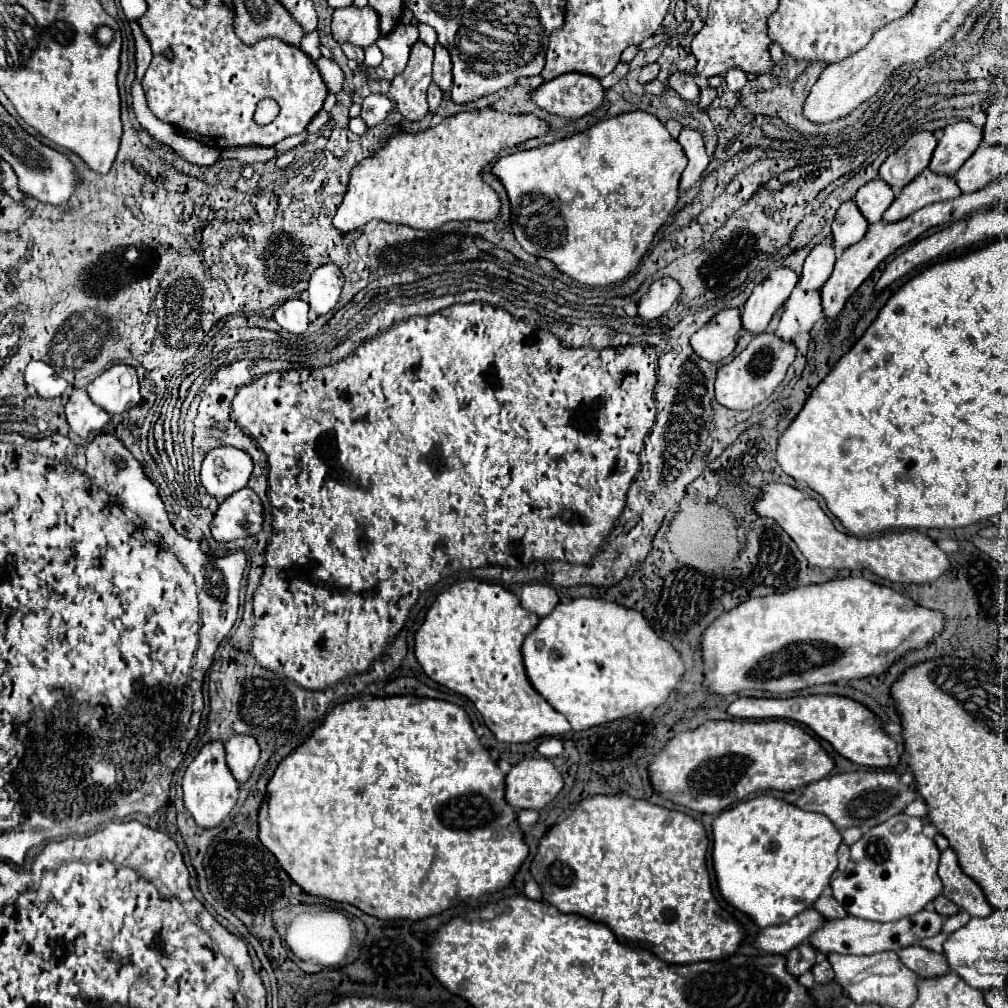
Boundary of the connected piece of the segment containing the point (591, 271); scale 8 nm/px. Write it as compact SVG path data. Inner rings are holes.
M632 111L632 113L618 115L618 117L612 117L612 119L606 119L606 121L598 121L596 125L586 129L584 133L566 137L562 141L554 141L550 145L542 145L542 147L536 147L536 149L516 151L512 155L506 155L494 165L492 173L500 177L502 185L508 191L508 197L510 197L510 203L512 203L512 231L516 235L516 241L522 245L522 249L526 253L534 255L534 257L550 259L562 273L576 279L578 283L596 287L596 285L618 283L618 281L626 279L628 275L632 275L636 271L640 259L644 257L650 243L654 241L656 231L666 223L670 213L676 209L678 181L680 181L680 175L682 175L684 169L686 169L686 155L684 155L680 143L676 139L672 139L670 133L666 131L666 127L658 121L658 117L654 117L650 113L642 113L642 111Z

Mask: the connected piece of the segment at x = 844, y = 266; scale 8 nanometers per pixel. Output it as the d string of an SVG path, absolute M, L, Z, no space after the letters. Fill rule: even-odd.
M976 191L976 193L964 193L956 199L950 201L940 201L940 203L932 203L922 207L920 211L912 213L910 217L898 221L898 223L874 223L868 227L868 233L862 241L854 243L852 247L848 247L842 257L836 261L834 265L834 273L832 277L826 281L826 285L822 287L822 307L824 307L824 315L828 319L836 319L842 311L846 301L854 295L854 291L872 275L872 271L888 257L892 255L896 249L900 249L906 243L916 241L922 233L926 233L930 227L938 227L944 223L954 223L960 219L966 219L968 215L972 215L974 211L980 211L986 207L986 197L984 191Z

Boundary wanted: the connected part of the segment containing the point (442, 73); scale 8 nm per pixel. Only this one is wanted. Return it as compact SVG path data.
M436 43L434 47L434 83L448 93L452 87L452 63L450 63L450 55L448 49L442 47L440 43Z

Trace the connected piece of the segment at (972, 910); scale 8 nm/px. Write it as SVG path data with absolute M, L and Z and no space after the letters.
M948 847L942 853L938 875L944 883L942 893L950 901L954 901L962 911L970 913L972 917L986 917L994 911L992 903L986 899L980 885L962 871L962 867L958 863L958 855L954 849Z

